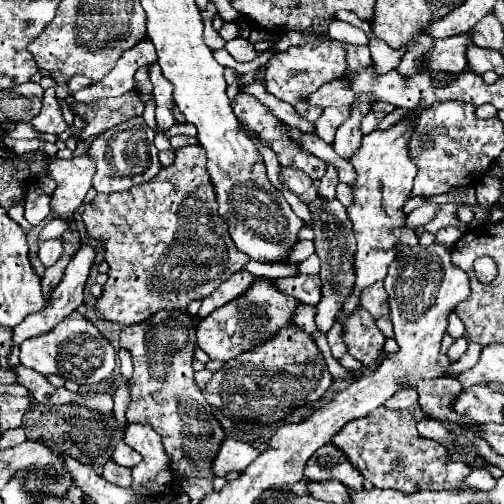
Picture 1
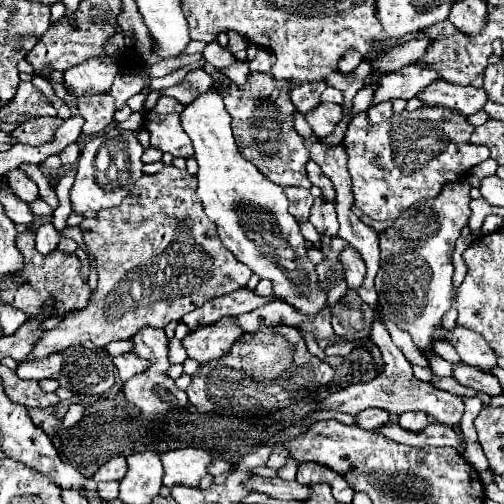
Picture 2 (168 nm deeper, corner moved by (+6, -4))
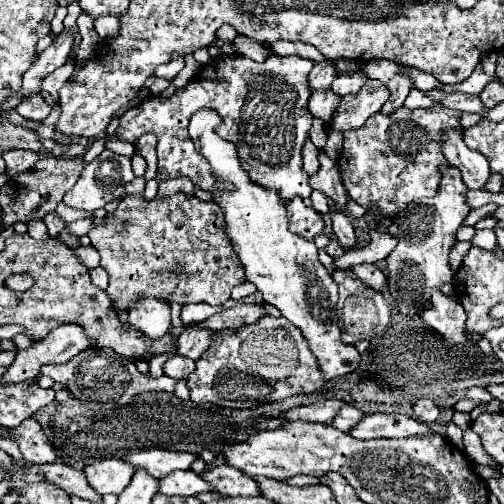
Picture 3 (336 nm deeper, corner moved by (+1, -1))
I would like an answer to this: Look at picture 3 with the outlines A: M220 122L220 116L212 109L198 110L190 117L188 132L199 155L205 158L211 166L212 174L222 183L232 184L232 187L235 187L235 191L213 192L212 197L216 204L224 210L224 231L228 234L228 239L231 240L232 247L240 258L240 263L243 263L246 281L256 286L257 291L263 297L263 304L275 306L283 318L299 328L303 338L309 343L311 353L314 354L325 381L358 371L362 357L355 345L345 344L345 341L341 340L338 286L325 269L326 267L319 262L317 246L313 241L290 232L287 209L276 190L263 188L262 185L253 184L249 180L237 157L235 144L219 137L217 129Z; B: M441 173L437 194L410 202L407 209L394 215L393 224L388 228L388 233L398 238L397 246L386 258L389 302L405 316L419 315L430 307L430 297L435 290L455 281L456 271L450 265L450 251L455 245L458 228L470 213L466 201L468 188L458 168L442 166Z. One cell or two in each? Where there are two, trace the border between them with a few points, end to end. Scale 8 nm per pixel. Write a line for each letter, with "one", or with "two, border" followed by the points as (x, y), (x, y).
A: one
B: one

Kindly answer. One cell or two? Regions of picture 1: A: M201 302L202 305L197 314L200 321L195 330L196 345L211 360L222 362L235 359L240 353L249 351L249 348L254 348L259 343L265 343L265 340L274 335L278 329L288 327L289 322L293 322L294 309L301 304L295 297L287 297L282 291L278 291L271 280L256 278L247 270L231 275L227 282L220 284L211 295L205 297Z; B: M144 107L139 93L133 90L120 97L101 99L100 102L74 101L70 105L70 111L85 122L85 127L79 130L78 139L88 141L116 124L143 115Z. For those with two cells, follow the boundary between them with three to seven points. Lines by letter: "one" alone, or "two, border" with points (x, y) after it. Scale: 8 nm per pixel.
A: two, border (256, 278), (241, 294), (215, 308), (204, 318), (200, 318)
B: one

